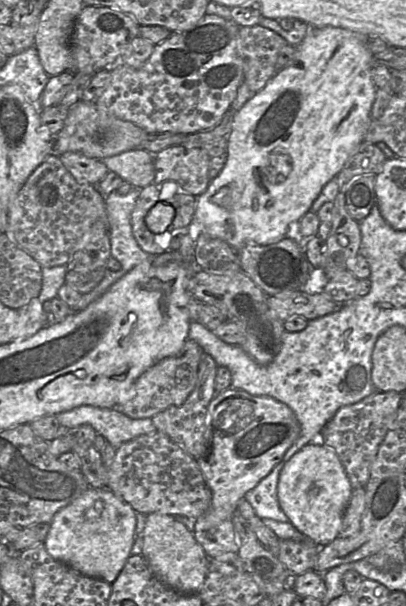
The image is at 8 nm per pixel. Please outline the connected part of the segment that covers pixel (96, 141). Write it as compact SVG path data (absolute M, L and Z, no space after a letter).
M80 100L69 108L64 127L54 136L54 153L62 155L75 152L90 158L104 159L133 149L141 149L142 143L150 136L134 123L99 110L96 102Z

